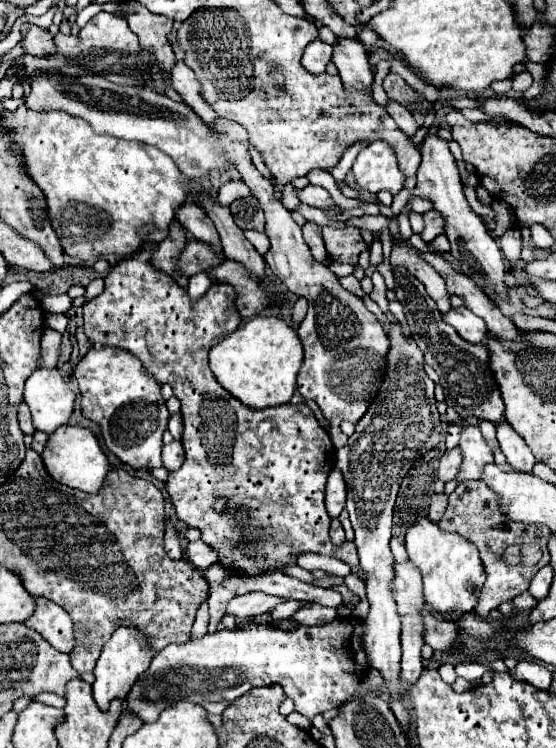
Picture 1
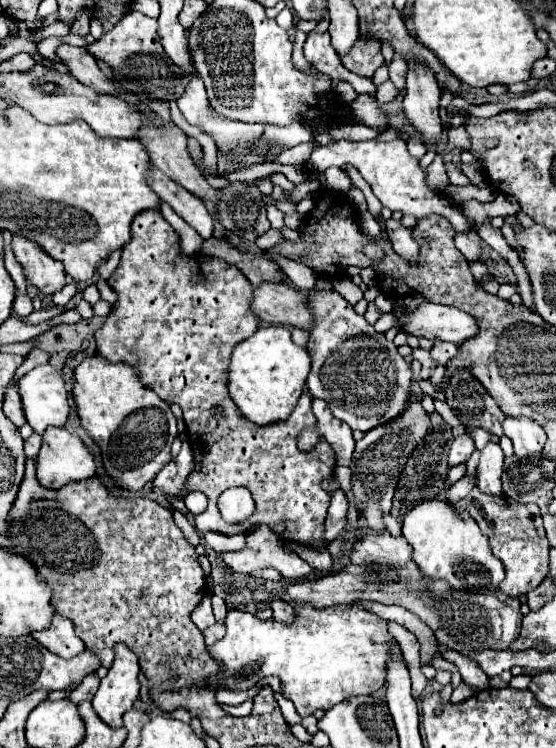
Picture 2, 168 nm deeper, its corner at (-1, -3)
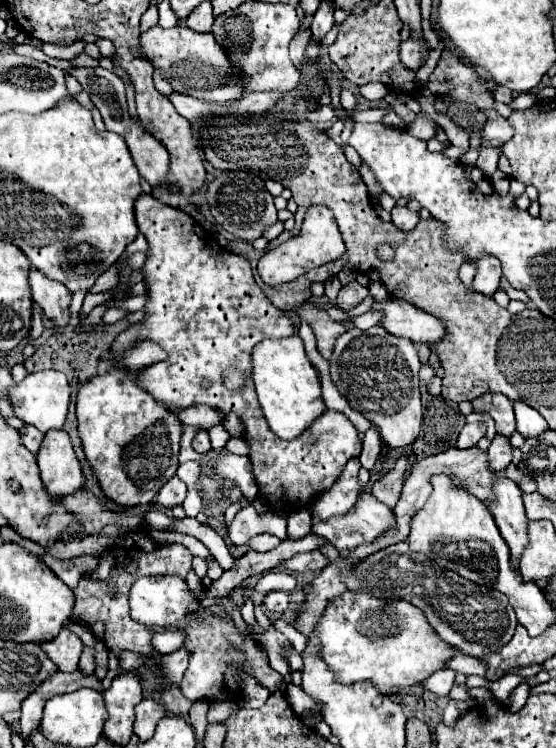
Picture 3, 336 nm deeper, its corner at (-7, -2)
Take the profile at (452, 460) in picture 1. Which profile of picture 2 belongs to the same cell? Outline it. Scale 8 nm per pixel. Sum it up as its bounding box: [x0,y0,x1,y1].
[448,434,474,466]

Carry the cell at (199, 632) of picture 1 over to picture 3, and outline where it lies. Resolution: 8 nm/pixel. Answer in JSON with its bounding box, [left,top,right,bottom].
[152,631,182,653]

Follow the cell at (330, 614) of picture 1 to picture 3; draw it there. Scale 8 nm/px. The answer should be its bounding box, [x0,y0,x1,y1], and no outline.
[262,591,290,613]

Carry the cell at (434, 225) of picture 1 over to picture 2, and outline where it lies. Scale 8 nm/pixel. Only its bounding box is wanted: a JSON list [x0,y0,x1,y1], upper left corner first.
[454,230,482,260]

